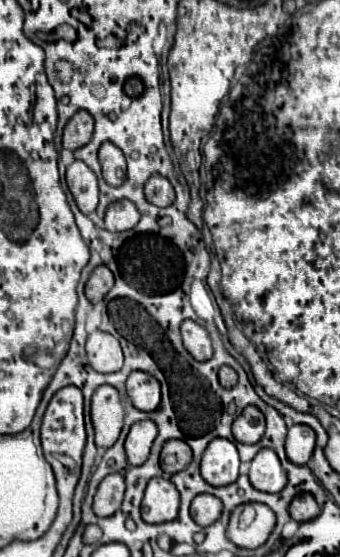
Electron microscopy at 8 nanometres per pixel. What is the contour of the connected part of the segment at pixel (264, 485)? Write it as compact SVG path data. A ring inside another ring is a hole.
M262 448L256 454L256 458L250 462L250 482L260 492L280 492L286 486L288 474L274 450Z

